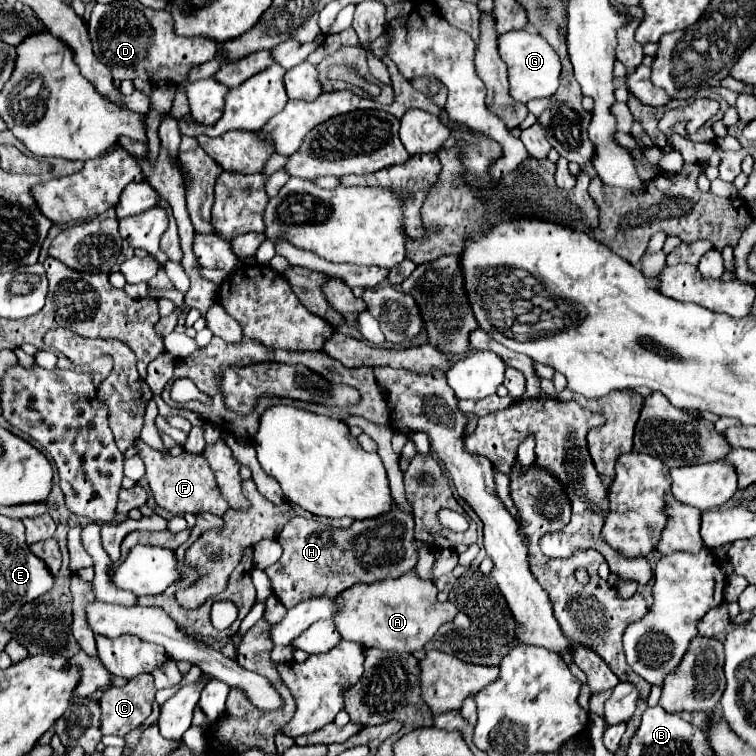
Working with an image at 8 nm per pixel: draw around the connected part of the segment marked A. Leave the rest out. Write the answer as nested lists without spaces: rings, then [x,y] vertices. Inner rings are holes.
[[[415,570],[397,580],[389,578],[370,585],[357,584],[335,598],[343,606],[333,619],[342,639],[391,652],[421,650],[435,636],[439,626],[452,621],[459,612],[449,601],[437,602],[435,584],[417,578]]]

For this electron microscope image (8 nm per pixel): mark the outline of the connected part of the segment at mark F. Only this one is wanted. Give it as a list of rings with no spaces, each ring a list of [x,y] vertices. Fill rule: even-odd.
[[[137,440],[135,446],[141,450],[139,456],[143,458],[145,466],[147,466],[147,474],[145,480],[151,488],[151,494],[157,502],[159,508],[165,508],[171,514],[183,516],[183,514],[199,514],[199,512],[211,512],[217,516],[223,516],[229,510],[227,500],[223,498],[223,494],[219,492],[219,486],[215,482],[213,472],[209,470],[207,460],[203,458],[203,454],[189,454],[189,452],[181,452],[179,456],[171,456],[171,454],[163,454],[155,448],[149,448],[145,442]]]

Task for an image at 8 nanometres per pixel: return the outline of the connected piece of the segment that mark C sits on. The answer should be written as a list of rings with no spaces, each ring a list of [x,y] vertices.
[[[151,674],[137,676],[121,688],[105,690],[101,704],[101,732],[125,736],[127,732],[139,728],[151,714],[151,704],[155,700],[155,684]]]

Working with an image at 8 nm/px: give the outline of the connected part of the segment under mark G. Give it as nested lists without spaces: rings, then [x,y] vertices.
[[[517,30],[501,34],[497,40],[499,56],[509,68],[509,94],[513,100],[527,104],[533,98],[549,98],[559,88],[559,74],[561,74],[561,62],[555,50],[549,46],[549,42],[535,32]]]

